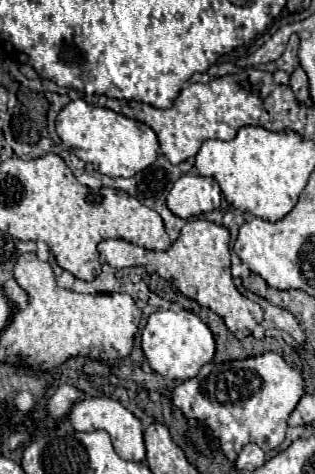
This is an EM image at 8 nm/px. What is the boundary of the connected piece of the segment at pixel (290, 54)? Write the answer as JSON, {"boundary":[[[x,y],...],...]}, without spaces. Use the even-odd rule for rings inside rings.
{"boundary":[[[291,35],[291,39],[289,39],[289,45],[287,45],[285,53],[283,53],[277,61],[267,63],[267,65],[265,65],[265,69],[267,69],[267,71],[271,71],[271,73],[273,73],[273,71],[277,71],[277,69],[283,69],[283,71],[287,71],[287,73],[293,73],[293,71],[299,67],[297,51],[299,51],[299,39],[297,39],[297,35]]]}

